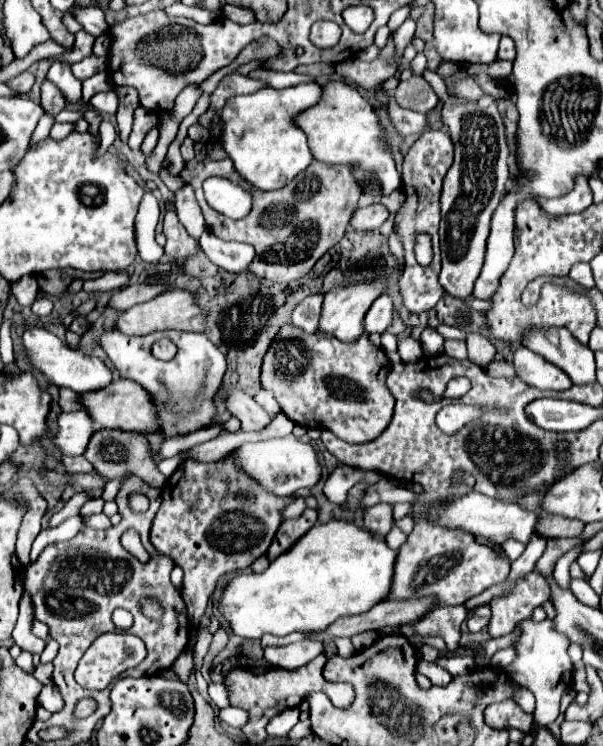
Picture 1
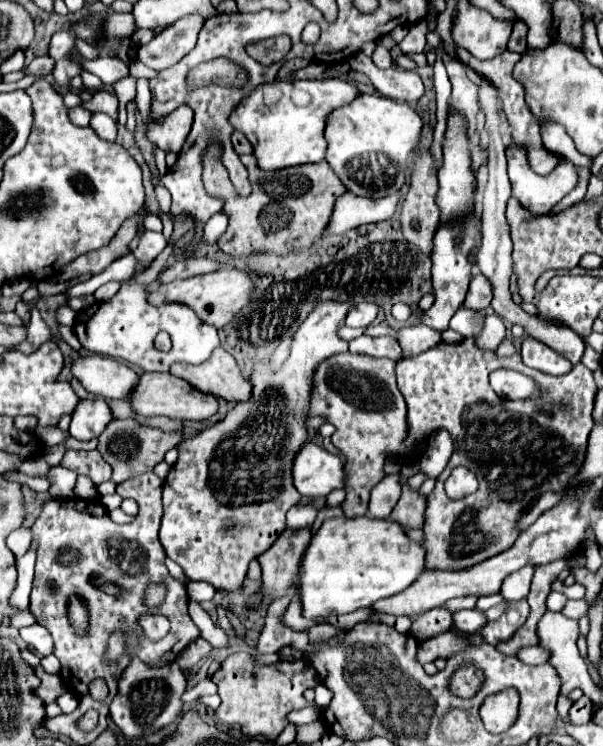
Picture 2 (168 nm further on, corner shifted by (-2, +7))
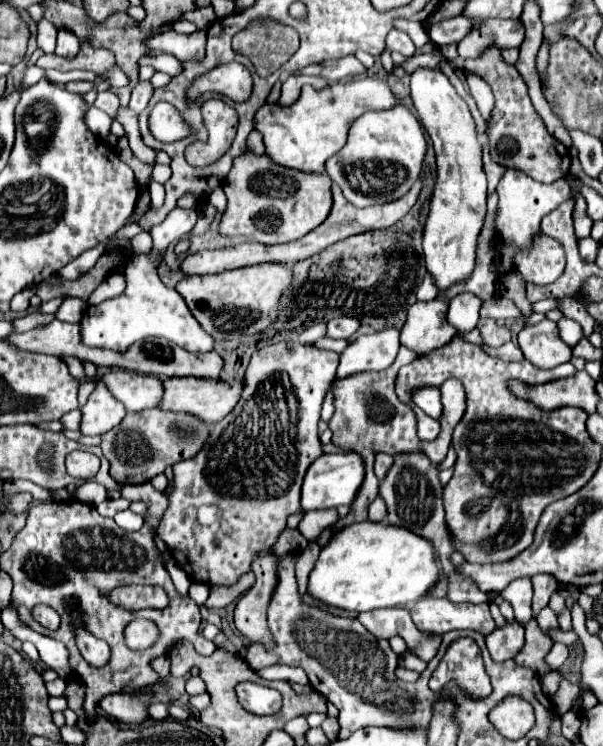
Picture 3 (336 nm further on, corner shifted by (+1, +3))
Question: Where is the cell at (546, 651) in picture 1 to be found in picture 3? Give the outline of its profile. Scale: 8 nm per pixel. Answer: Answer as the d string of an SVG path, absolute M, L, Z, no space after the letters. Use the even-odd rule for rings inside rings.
M544 607L538 615L536 615L536 621L542 629L552 629L552 627L558 627L558 621L556 621L556 613L550 609L550 607Z

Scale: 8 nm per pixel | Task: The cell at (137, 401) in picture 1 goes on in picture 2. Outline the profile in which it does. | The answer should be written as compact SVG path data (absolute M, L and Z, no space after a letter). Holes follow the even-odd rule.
M143 373L139 379L139 385L135 387L137 389L131 389L131 397L127 397L127 401L131 403L135 413L145 417L163 415L163 417L179 419L179 421L205 421L217 411L217 399L213 395L197 391L187 381L171 373Z

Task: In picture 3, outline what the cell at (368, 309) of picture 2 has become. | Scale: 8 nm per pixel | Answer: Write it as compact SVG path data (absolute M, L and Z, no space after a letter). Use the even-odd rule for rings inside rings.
M342 315L342 317L336 317L326 323L326 337L350 339L358 331L358 327L360 327L360 321L356 317Z

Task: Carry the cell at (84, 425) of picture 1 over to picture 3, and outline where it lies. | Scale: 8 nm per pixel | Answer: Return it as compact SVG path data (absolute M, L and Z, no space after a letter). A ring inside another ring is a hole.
M102 379L96 381L96 389L92 391L88 403L82 407L82 435L104 435L112 427L120 425L126 411L120 401L108 393Z

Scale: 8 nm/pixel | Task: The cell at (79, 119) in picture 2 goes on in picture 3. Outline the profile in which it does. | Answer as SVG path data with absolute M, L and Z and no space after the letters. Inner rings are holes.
M92 107L92 109L90 109L86 115L88 115L88 117L86 117L86 123L88 123L88 127L94 131L94 135L106 137L106 135L110 133L112 119L110 119L110 117L108 117L104 111L100 111L100 109Z

